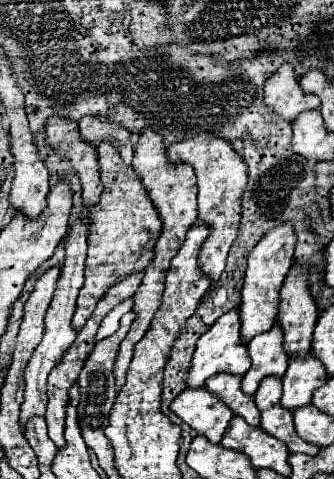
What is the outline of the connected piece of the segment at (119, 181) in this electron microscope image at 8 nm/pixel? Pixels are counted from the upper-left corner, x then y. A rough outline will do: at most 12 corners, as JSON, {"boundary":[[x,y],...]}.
{"boundary":[[98,145],[104,191],[88,209],[74,329],[162,231],[132,165]]}

